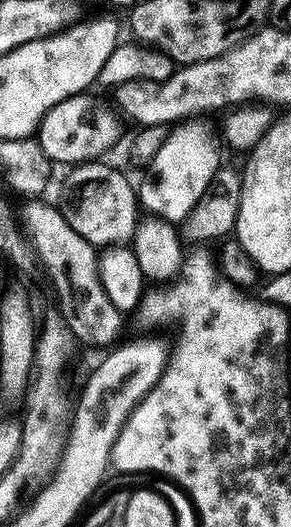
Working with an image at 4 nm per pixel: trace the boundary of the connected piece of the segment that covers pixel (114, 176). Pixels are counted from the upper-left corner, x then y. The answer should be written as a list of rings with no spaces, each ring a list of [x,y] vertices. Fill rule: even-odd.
[[[104,161],[77,163],[60,183],[60,212],[66,217],[70,229],[102,249],[107,245],[124,245],[132,238],[138,222],[138,191],[120,171],[107,167]]]

